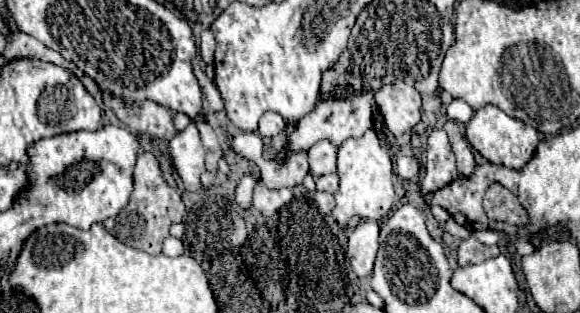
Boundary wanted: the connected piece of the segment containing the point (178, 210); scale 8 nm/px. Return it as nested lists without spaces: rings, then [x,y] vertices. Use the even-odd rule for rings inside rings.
[[[143,153],[137,157],[137,163],[135,163],[133,193],[127,209],[123,209],[117,217],[105,219],[103,225],[121,243],[141,249],[149,255],[159,255],[163,239],[169,237],[169,227],[173,223],[181,223],[183,217],[185,217],[185,205],[181,201],[181,195],[165,183],[157,157],[153,153]]]

